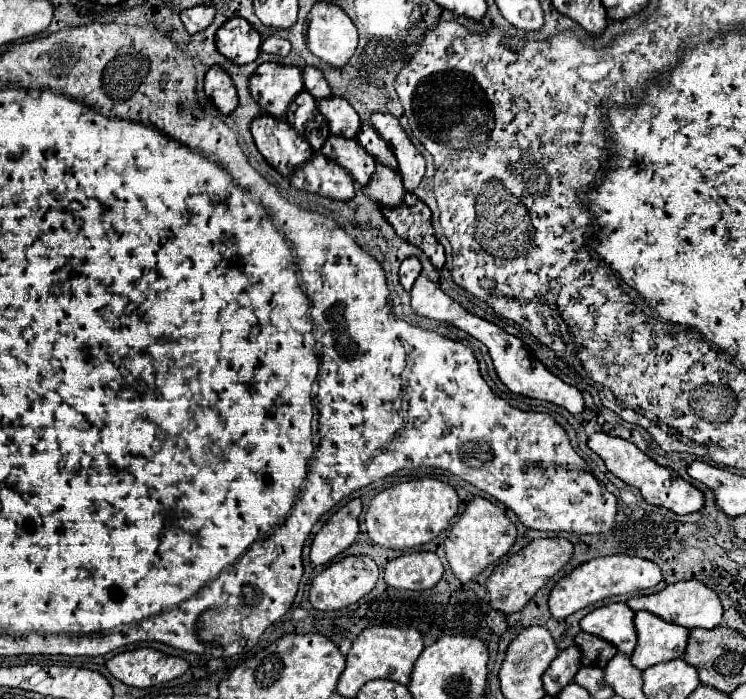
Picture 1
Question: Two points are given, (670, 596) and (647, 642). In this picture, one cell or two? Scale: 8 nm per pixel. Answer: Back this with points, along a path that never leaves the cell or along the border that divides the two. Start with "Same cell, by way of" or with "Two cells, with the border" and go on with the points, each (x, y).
Two cells, with the border (635, 613), (645, 610), (654, 616), (659, 616), (666, 622), (683, 626), (689, 631)

